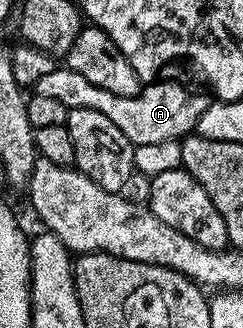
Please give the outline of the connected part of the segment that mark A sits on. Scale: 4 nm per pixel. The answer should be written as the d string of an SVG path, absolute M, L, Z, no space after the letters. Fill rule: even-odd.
M55 66L51 74L39 78L35 85L36 94L43 94L47 98L55 98L63 102L63 106L70 108L90 108L99 110L99 114L107 114L133 145L147 142L167 142L168 140L181 140L196 129L203 110L211 100L208 95L201 92L192 92L181 84L161 84L162 82L149 82L141 89L138 96L120 96L111 94L108 90L99 90L99 86L91 86L87 78L75 74L68 66Z

